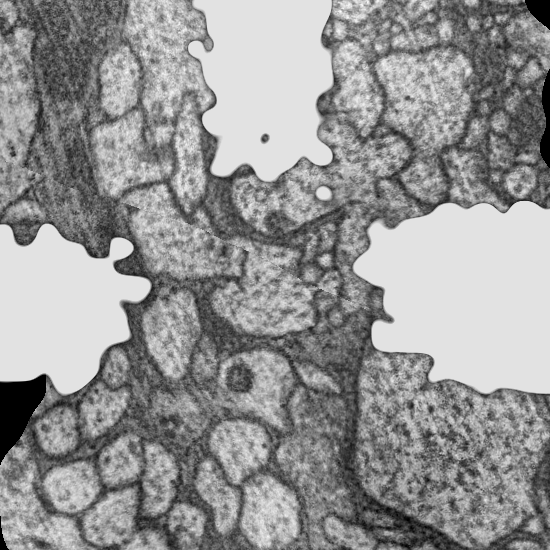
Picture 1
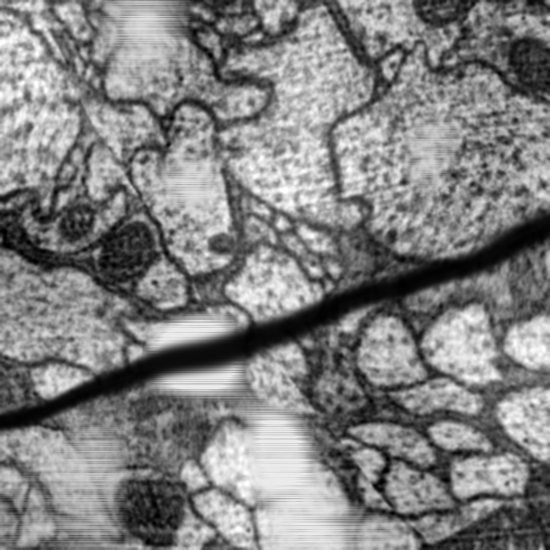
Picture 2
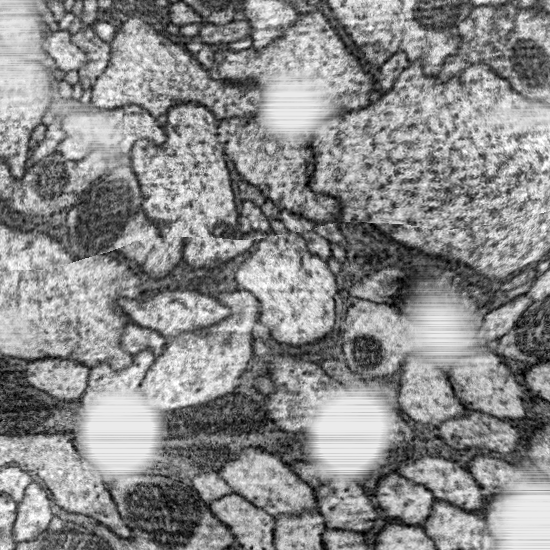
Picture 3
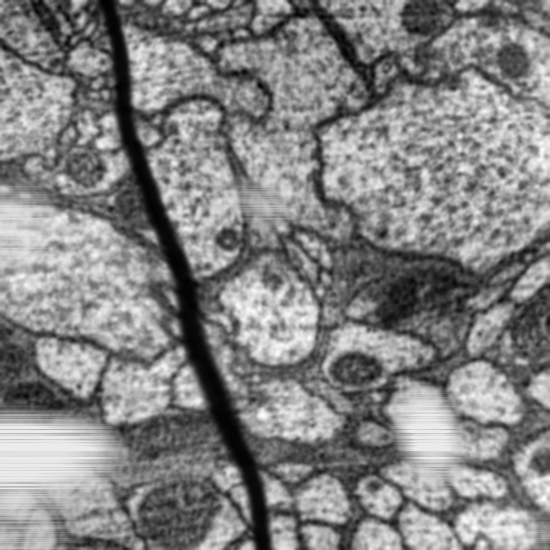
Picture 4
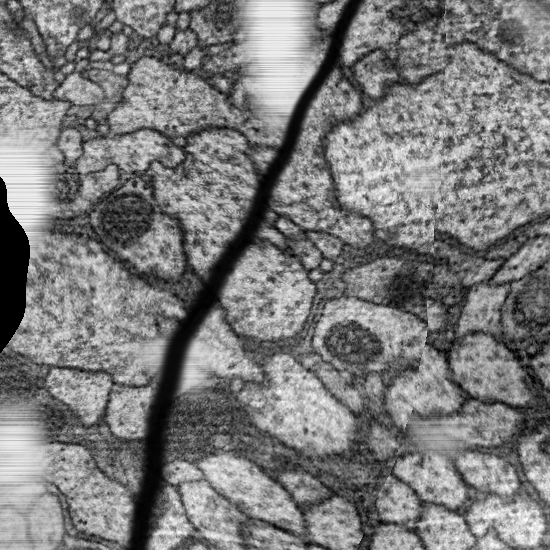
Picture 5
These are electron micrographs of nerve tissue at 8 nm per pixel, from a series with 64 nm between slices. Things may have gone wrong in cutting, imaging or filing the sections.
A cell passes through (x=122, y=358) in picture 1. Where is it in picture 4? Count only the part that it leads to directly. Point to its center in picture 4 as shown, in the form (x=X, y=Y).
(x=293, y=472)

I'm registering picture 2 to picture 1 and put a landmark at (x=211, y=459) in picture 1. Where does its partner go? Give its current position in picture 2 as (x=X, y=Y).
(x=384, y=386)

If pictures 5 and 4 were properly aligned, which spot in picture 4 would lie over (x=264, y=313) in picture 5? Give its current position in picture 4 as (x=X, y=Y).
(x=275, y=341)

